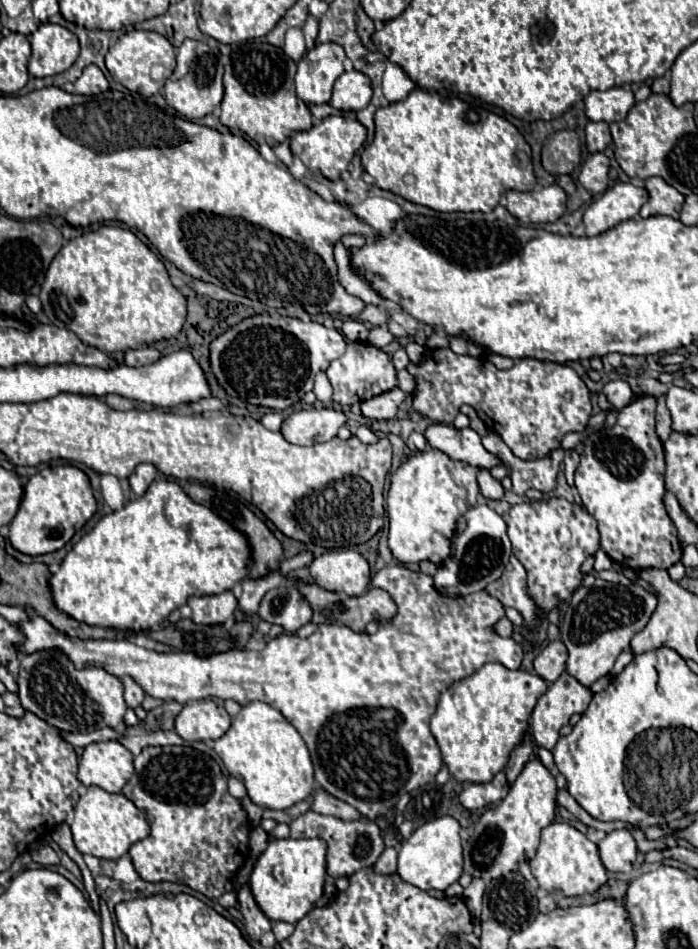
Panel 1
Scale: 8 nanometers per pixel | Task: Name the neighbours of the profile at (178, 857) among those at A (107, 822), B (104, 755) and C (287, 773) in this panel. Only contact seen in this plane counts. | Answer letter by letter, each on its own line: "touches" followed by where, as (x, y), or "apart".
A: touches (145, 817)
B: touches (131, 776)
C: touches (223, 768)

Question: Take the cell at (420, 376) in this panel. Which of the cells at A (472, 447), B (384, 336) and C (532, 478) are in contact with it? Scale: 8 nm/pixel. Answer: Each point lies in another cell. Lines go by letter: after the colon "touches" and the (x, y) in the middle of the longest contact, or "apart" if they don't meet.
A: touches (443, 423)
B: apart
C: touches (514, 453)

